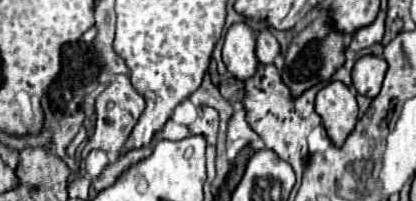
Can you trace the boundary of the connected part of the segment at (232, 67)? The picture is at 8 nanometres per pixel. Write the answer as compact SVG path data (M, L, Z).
M233 23L225 35L223 63L237 79L249 79L257 69L255 35L247 23Z

